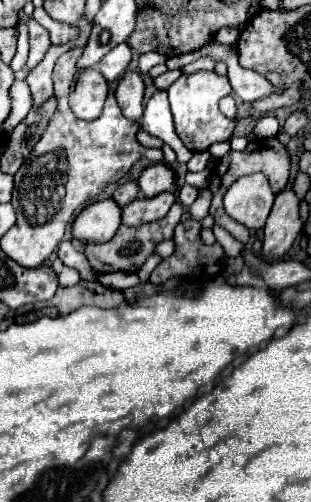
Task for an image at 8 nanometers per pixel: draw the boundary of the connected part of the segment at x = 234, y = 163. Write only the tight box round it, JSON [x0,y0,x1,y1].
[210,138,290,244]

